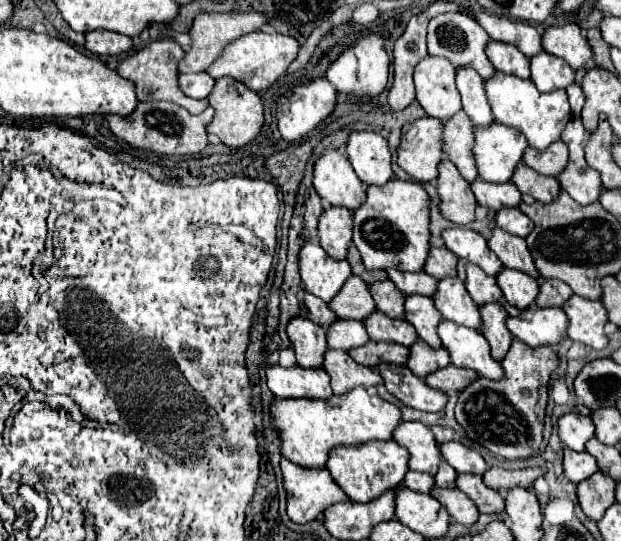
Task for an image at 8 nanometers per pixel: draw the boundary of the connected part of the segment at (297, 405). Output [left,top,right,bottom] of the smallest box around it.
[269,388,401,468]

